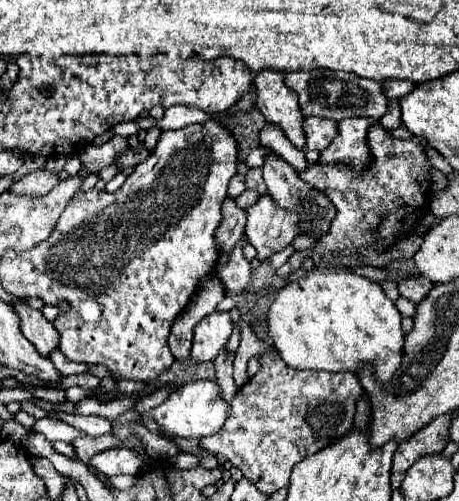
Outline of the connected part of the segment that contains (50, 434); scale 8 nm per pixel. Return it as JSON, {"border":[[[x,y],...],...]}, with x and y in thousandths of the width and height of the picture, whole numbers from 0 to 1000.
{"border":[[[89,834],[76,842],[72,850],[72,862],[85,862],[94,866],[102,878],[137,878],[137,882],[159,882],[168,870],[176,870],[181,862],[142,846],[137,838],[124,838],[124,834]]]}

